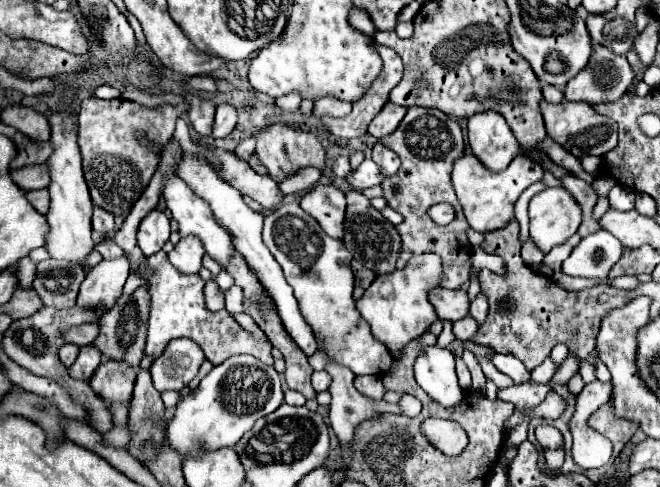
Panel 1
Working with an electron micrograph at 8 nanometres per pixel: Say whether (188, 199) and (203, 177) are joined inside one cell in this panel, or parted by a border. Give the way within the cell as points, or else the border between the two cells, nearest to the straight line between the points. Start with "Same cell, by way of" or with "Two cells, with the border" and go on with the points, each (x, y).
Two cells, with the border (178, 175), (186, 184), (190, 185), (190, 188), (196, 194), (199, 194), (204, 200), (208, 201), (218, 224), (223, 226), (230, 235)

